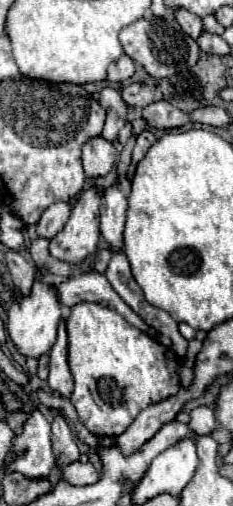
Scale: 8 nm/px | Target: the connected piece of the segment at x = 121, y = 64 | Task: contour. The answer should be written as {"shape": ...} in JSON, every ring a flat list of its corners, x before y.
{"shape":[[121,55,117,61,113,61,109,65,109,71,107,71,107,79,109,81,127,81,131,79,131,75,135,73,135,61,131,61,127,55]]}

